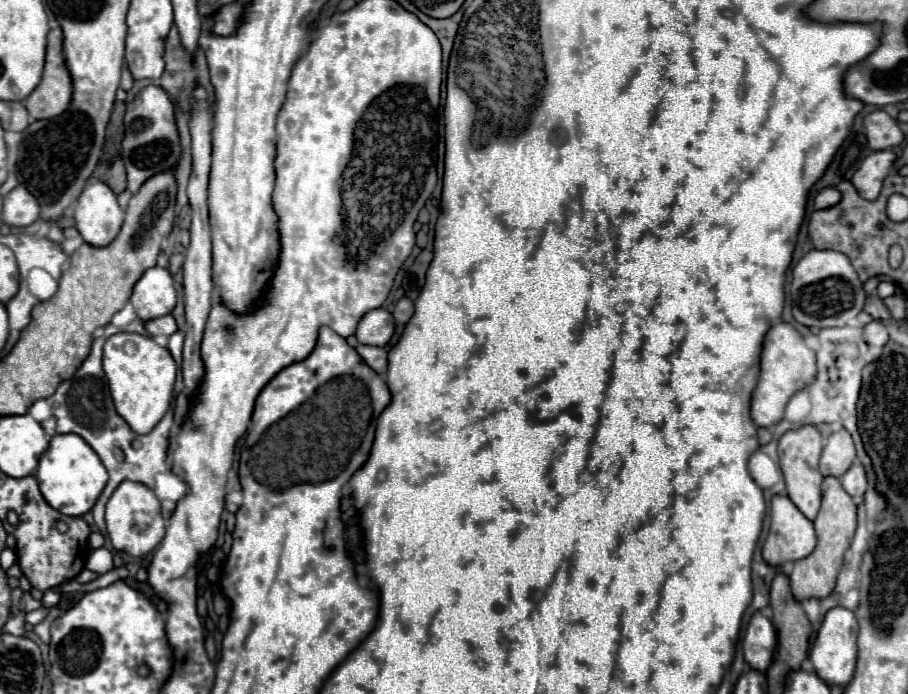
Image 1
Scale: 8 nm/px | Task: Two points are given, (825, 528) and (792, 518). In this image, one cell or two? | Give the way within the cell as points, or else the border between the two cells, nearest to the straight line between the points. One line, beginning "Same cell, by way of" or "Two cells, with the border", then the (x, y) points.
Two cells, with the border (791, 564), (794, 561), (797, 561), (798, 559), (803, 559), (804, 557), (807, 557), (816, 548), (817, 535), (814, 529), (813, 520)

